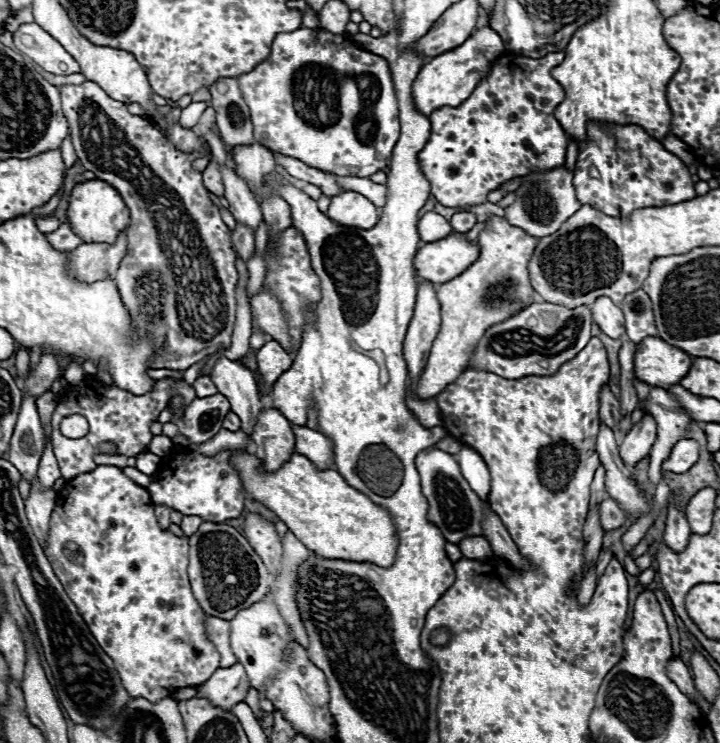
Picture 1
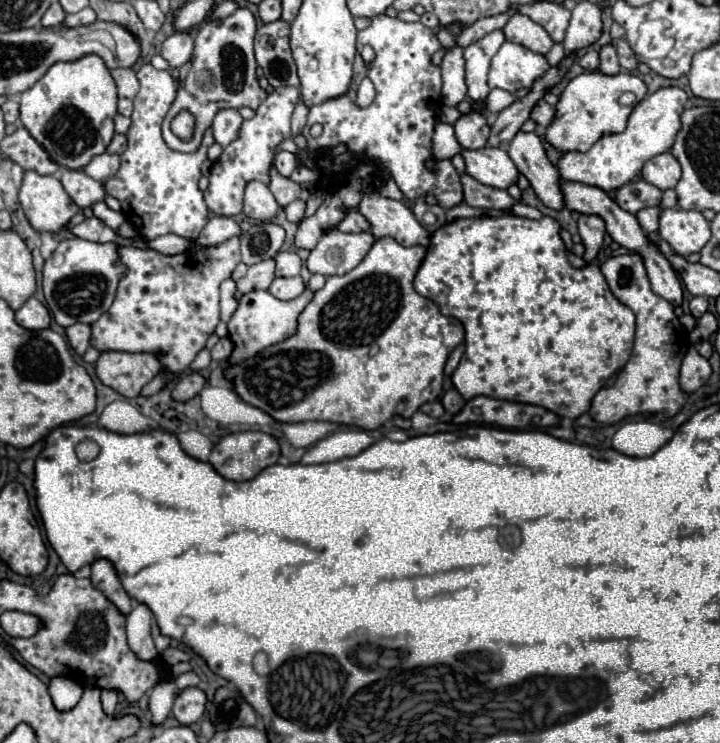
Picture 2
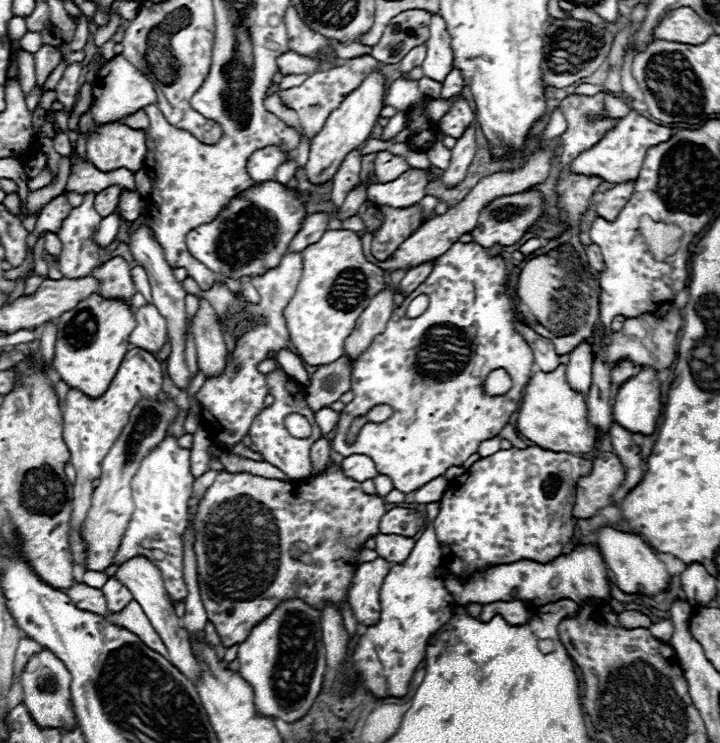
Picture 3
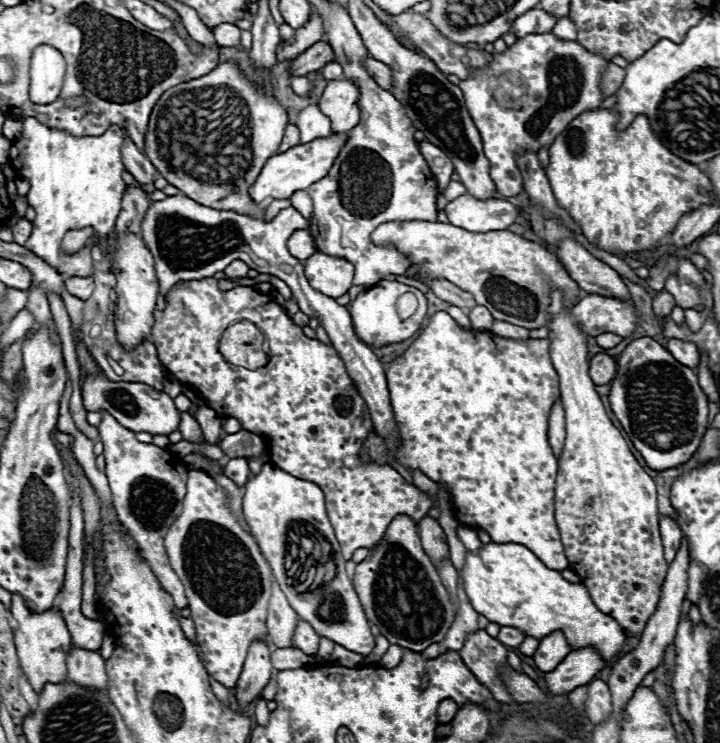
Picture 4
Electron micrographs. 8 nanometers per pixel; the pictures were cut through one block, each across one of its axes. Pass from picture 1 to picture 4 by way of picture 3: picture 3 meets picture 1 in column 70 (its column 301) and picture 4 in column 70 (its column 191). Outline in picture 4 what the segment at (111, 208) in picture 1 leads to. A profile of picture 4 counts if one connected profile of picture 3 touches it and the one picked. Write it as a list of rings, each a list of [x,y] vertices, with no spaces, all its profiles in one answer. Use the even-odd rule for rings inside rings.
[[[90,228],[66,232],[66,236],[64,236],[64,252],[78,252],[80,248],[84,248],[84,244],[90,238],[92,238],[92,230]]]

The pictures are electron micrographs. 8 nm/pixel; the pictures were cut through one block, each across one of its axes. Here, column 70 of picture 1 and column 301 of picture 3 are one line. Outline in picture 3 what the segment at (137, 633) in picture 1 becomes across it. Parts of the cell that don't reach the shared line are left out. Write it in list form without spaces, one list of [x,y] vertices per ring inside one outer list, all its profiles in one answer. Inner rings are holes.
[[[330,462],[322,474],[296,482],[220,472],[214,484],[206,490],[194,518],[194,552],[206,614],[216,626],[222,644],[228,648],[244,642],[248,632],[252,632],[264,616],[270,616],[282,600],[302,598],[320,612],[326,602],[340,608],[340,604],[348,598],[356,576],[358,550],[364,548],[368,538],[378,534],[378,524],[384,512],[384,500],[376,494],[364,494],[360,490],[360,482],[344,476],[336,462]]]

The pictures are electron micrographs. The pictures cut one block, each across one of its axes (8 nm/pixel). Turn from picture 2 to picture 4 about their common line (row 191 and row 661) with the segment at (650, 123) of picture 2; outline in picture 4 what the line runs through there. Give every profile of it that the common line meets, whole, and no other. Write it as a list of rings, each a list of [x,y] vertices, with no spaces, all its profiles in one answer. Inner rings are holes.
[[[460,526],[458,538],[466,546],[462,580],[474,610],[500,626],[514,626],[526,636],[542,640],[552,632],[564,632],[572,650],[594,648],[608,668],[624,648],[626,632],[608,614],[602,614],[584,584],[572,584],[558,570],[544,568],[540,560],[520,544],[482,544],[476,530]]]

